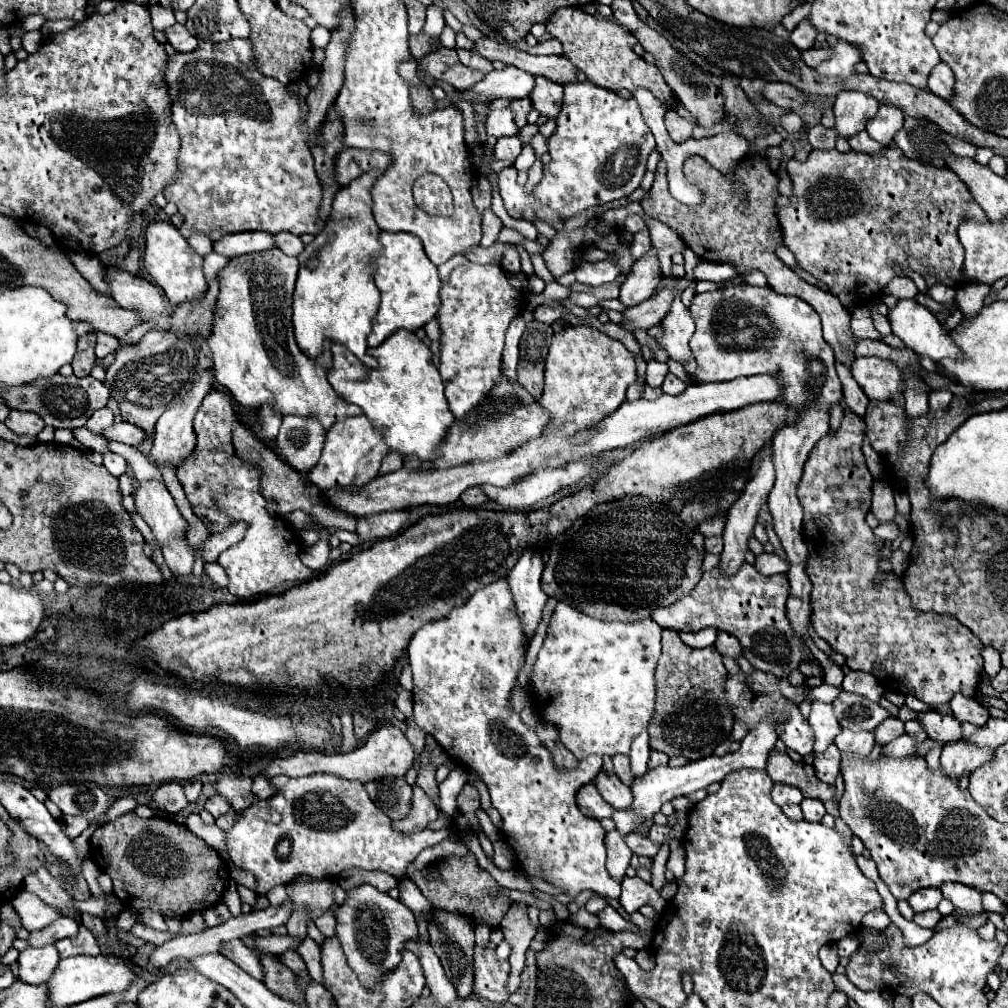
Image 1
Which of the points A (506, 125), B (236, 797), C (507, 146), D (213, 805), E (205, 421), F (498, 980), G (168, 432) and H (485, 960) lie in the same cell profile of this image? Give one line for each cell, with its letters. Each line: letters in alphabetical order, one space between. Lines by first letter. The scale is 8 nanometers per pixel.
A
B
C
D
E
F H
G

